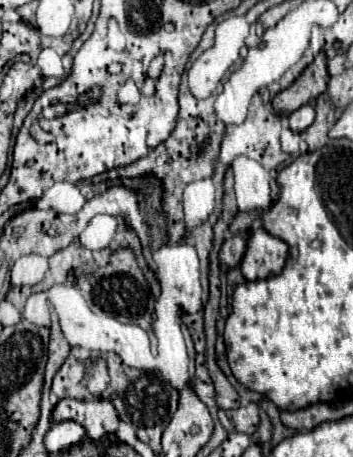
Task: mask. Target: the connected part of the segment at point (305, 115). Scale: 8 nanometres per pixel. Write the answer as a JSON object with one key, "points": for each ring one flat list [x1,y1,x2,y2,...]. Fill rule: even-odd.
{"points":[[305,103,303,107,299,107,297,111,293,111,289,115,289,125,293,131,303,131,305,127,309,127,313,123,313,117,315,117,315,111,313,111,313,105]]}

